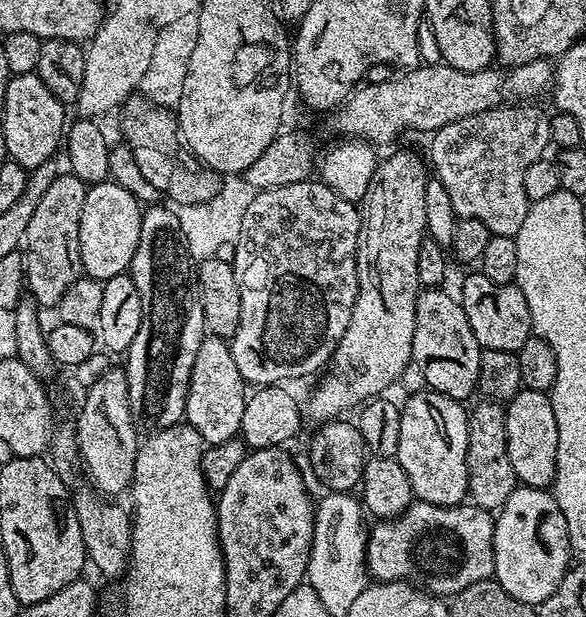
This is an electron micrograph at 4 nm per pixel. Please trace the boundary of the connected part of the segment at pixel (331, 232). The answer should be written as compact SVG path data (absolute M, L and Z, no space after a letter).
M310 179L299 183L287 183L283 187L271 187L257 191L246 214L243 217L242 233L232 250L231 264L235 275L241 283L239 295L239 327L231 338L229 350L235 355L235 367L239 367L239 375L250 386L280 385L289 383L292 377L305 377L308 373L324 370L329 364L331 355L343 339L343 331L347 331L347 323L351 323L351 315L357 298L357 246L361 240L361 211L354 202L337 194L331 186L321 179Z

